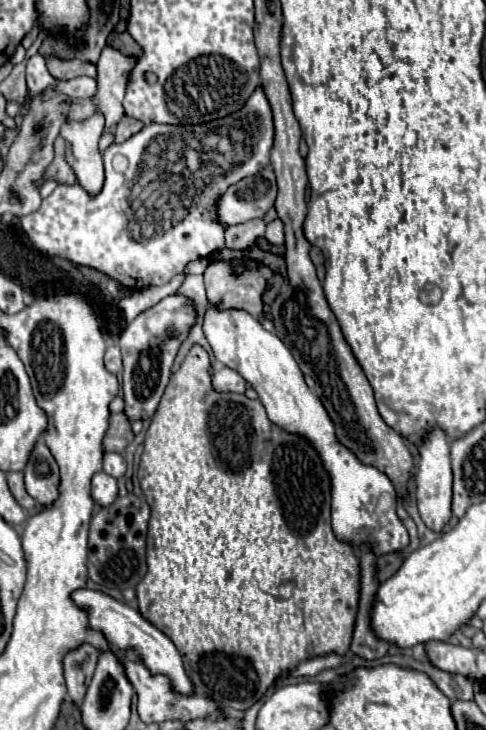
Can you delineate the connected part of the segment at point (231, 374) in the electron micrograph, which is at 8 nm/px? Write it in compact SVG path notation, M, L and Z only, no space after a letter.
M229 367L215 369L211 373L211 385L219 393L243 393L245 391L245 379Z

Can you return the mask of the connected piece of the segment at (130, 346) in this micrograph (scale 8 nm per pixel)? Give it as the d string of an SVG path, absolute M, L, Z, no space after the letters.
M167 295L157 305L139 313L121 333L123 353L123 393L125 393L125 415L135 419L147 419L155 413L161 395L169 383L171 367L179 347L189 337L191 327L197 323L197 309L185 295Z

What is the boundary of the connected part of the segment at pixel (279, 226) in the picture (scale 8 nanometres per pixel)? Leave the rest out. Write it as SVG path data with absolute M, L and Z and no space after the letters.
M279 217L267 225L265 237L273 245L283 245L283 241L285 241L285 237L283 237L283 221Z

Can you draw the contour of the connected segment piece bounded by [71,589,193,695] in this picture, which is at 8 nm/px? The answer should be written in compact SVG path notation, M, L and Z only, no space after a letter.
M79 589L71 597L73 597L73 601L79 607L83 607L83 609L89 611L89 625L93 629L103 631L103 635L115 647L119 647L121 651L127 653L127 659L141 657L143 663L147 665L147 669L151 673L163 673L163 675L167 675L171 679L173 687L179 693L183 693L183 695L191 693L193 685L191 685L191 681L187 679L187 675L183 671L183 663L181 663L181 657L179 657L175 645L155 625L151 625L147 619L143 619L137 609L133 609L133 607L129 607L129 605L125 605L125 603L121 603L121 601L117 601L117 599L101 593L101 591L91 591L91 589Z

